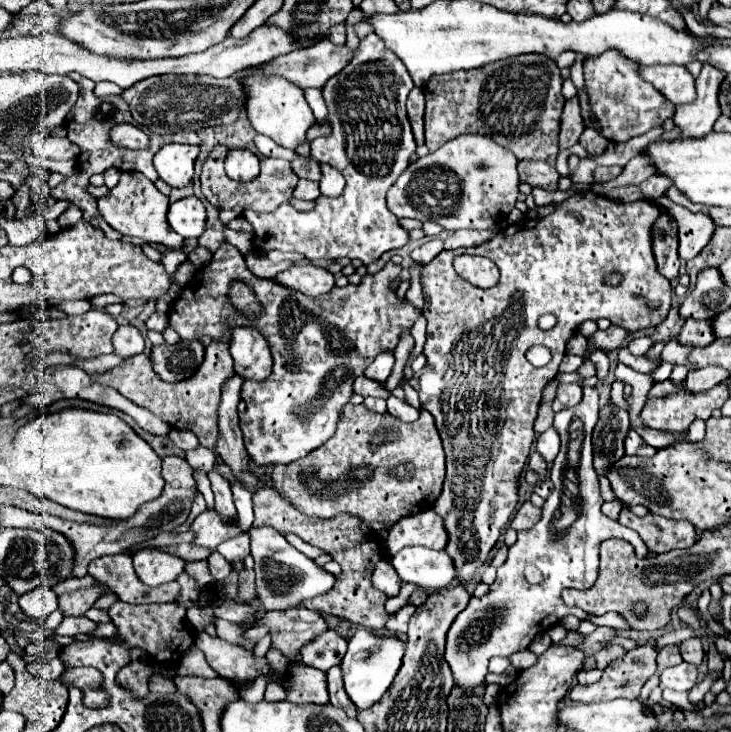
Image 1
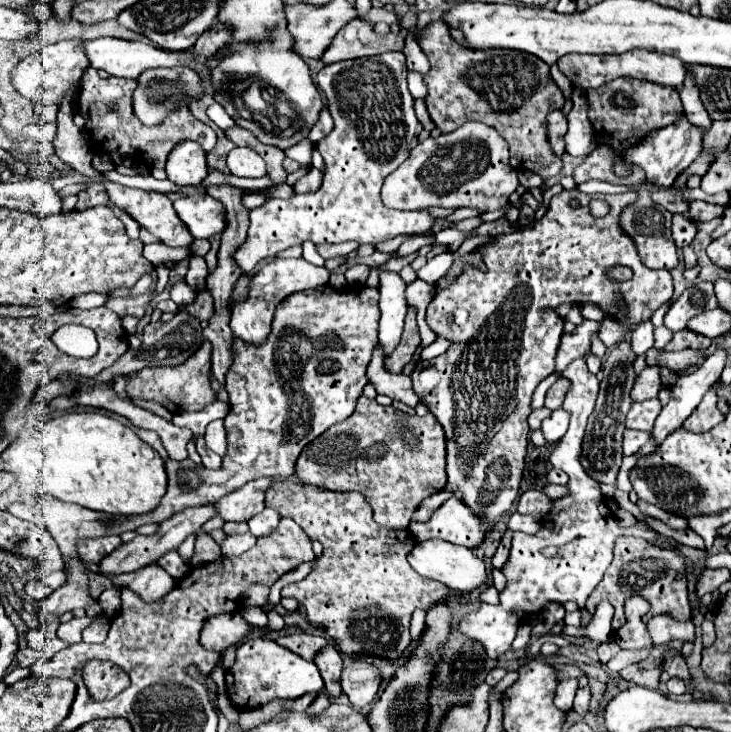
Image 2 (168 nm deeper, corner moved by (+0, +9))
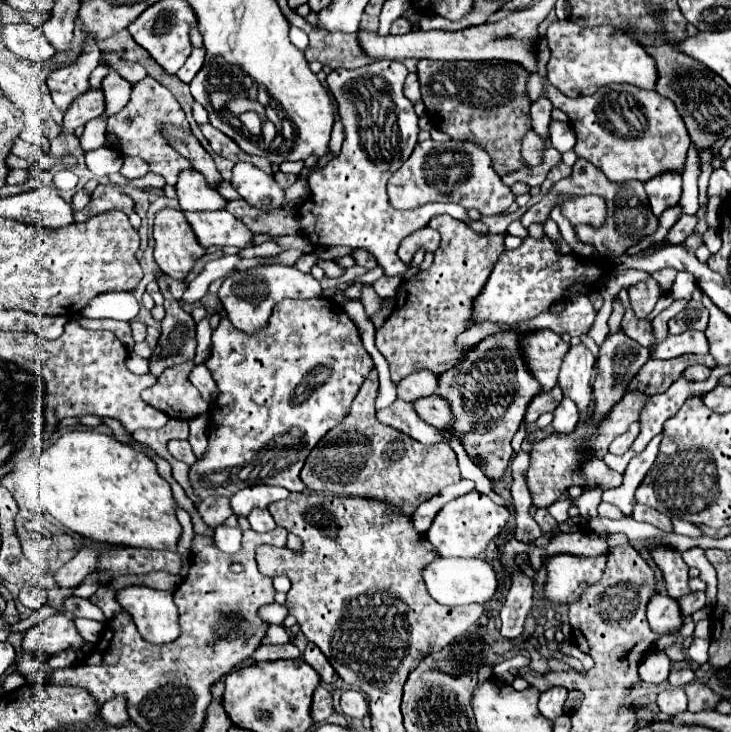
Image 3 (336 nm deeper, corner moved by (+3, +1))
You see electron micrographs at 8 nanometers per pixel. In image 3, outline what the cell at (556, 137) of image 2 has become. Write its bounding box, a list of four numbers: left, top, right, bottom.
[522,131,544,165]

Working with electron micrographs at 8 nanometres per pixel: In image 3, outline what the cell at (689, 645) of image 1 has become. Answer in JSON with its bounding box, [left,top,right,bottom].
[648,593,684,635]

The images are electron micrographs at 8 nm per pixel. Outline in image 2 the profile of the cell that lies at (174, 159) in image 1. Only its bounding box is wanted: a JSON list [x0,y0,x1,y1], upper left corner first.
[165,143,207,187]

